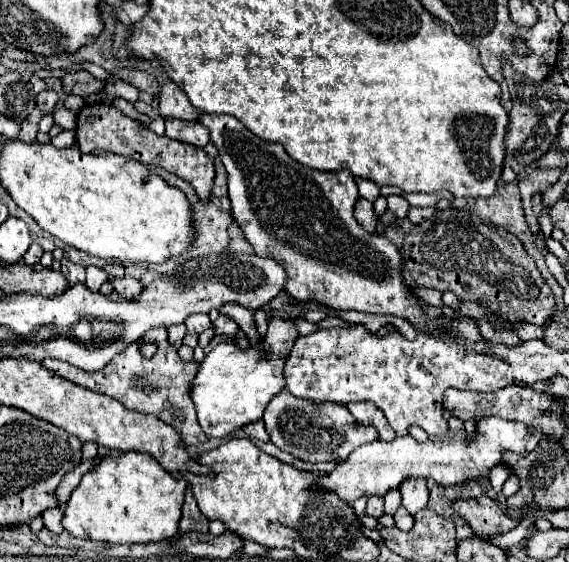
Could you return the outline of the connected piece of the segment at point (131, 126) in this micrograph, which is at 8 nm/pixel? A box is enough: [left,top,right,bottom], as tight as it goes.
[75,103,215,199]

